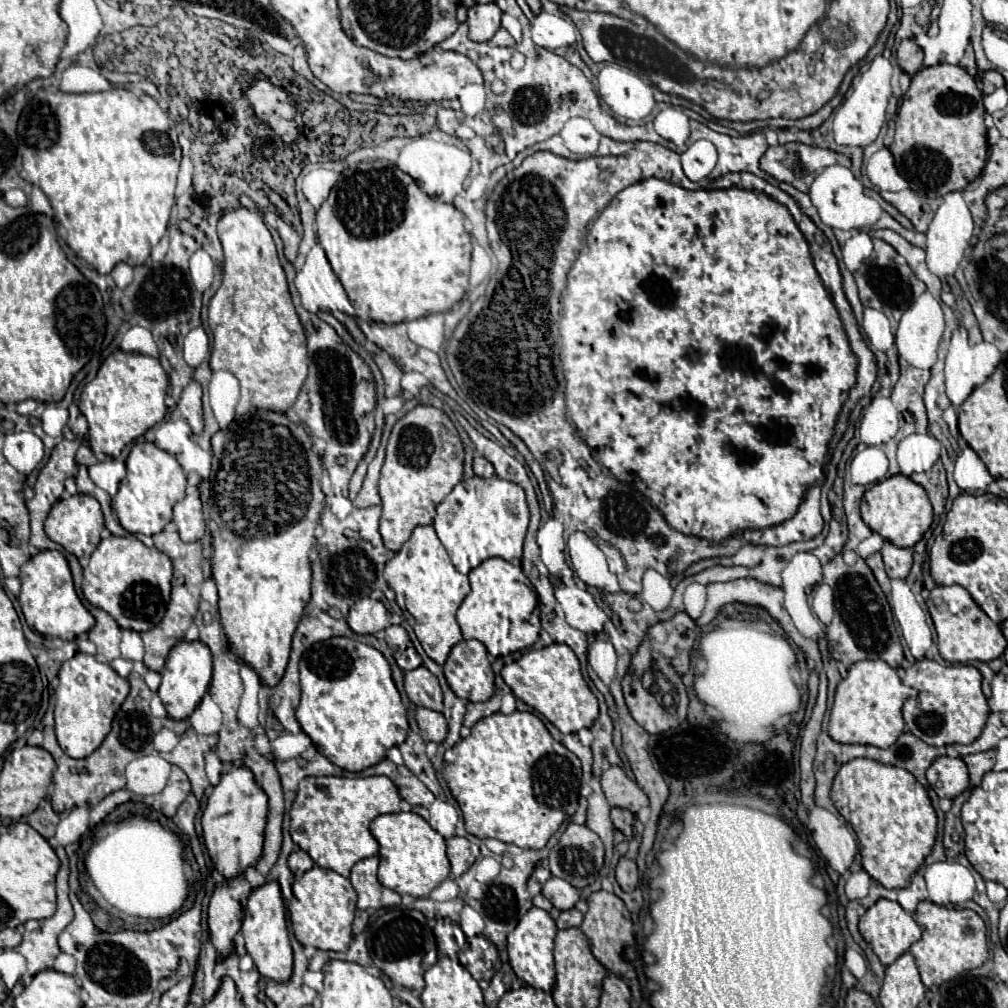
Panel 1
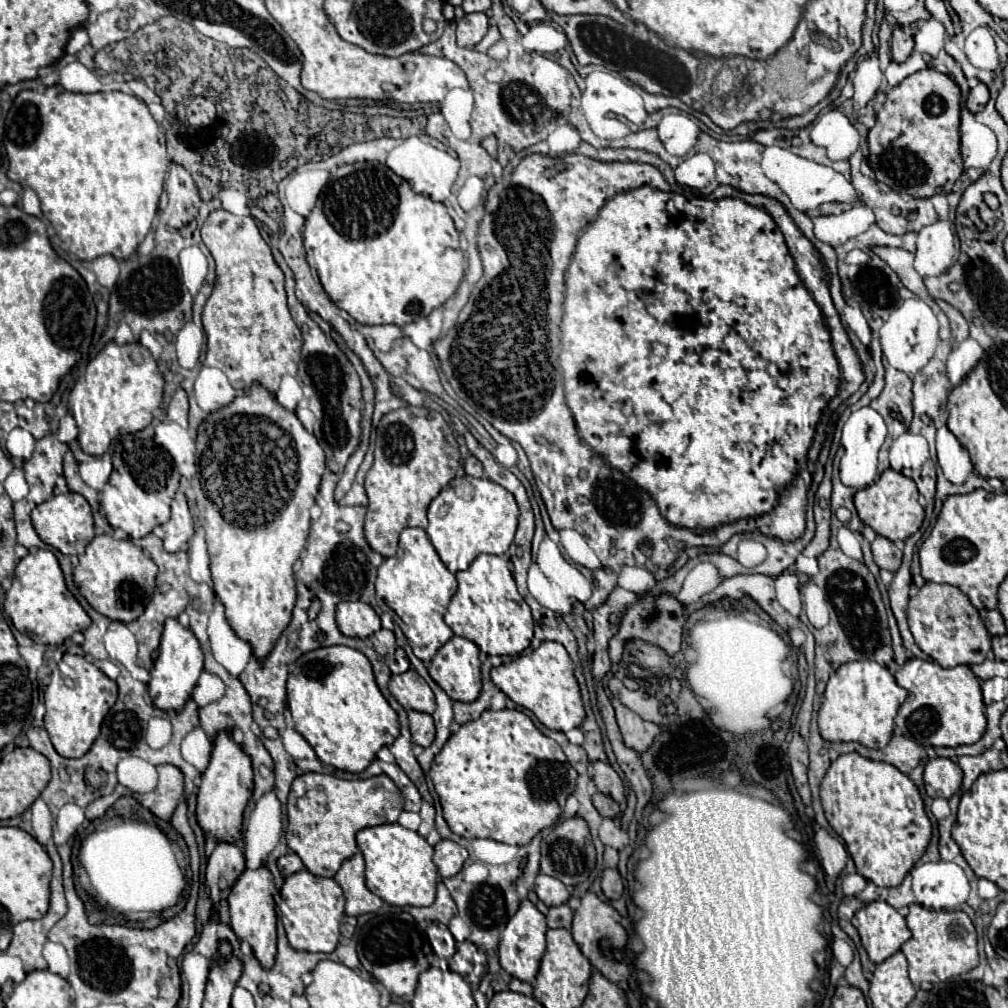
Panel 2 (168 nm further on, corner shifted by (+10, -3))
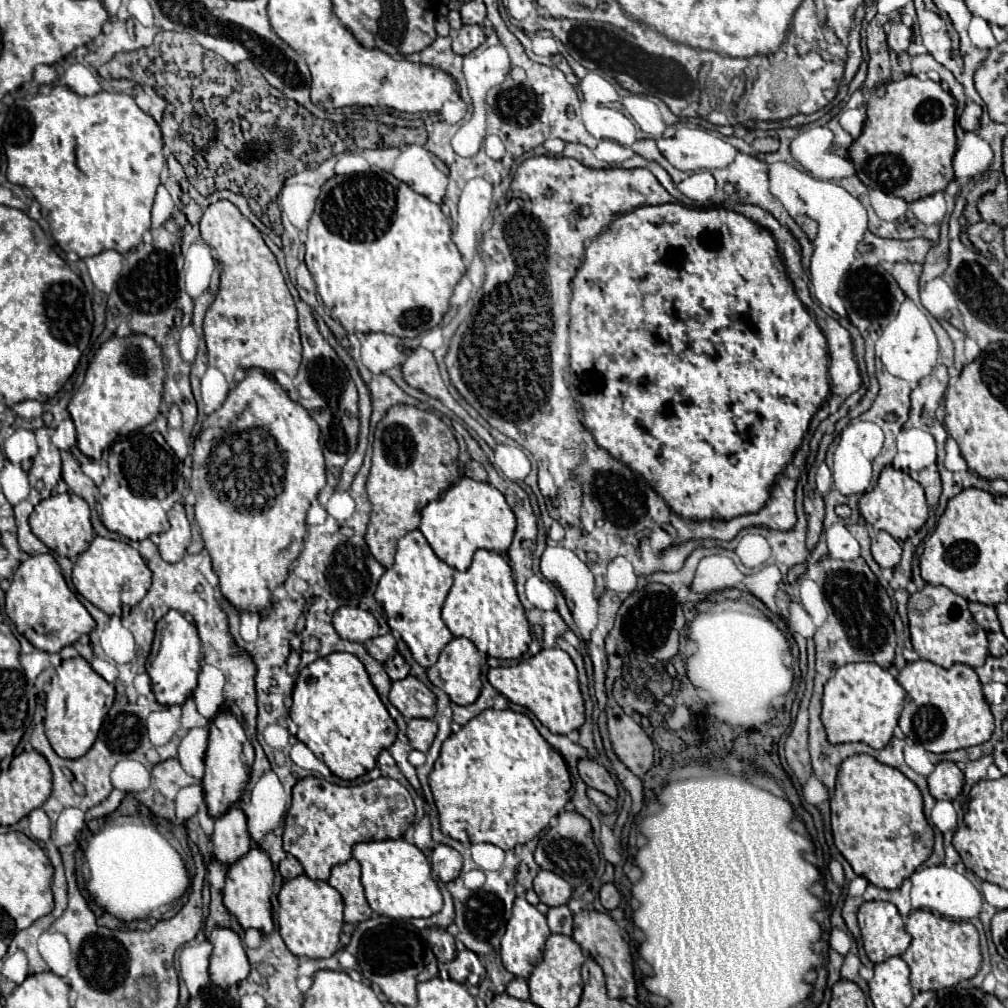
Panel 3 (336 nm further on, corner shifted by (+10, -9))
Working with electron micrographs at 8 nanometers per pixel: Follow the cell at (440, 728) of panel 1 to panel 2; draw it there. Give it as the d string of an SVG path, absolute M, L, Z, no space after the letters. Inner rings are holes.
M408 711L408 719L410 719L410 733L412 733L412 741L416 745L422 747L430 747L430 743L436 737L434 731L434 721L428 713L420 713L420 711Z

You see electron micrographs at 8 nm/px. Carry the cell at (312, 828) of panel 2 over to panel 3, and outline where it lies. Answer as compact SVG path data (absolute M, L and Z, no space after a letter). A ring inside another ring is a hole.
M304 777L292 789L292 805L284 819L284 851L302 863L310 879L326 881L334 865L350 859L356 843L402 839L414 821L414 813L410 793L390 777L348 787L318 777Z

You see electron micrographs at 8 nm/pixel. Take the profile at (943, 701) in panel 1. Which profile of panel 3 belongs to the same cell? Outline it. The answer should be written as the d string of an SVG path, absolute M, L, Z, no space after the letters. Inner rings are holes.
M930 661L906 663L898 673L898 683L906 689L904 709L900 713L900 729L914 743L932 753L946 753L982 745L992 737L994 717L984 699L982 683L968 665L954 663L950 669Z

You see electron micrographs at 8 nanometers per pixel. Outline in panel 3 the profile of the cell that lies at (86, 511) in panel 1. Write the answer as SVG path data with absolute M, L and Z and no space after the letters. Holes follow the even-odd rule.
M64 493L64 495L50 495L48 499L42 499L32 515L30 515L30 529L32 533L52 551L56 551L58 555L64 555L72 561L76 561L76 557L88 549L90 541L94 539L94 529L90 523L90 509L88 503L74 495L74 493Z

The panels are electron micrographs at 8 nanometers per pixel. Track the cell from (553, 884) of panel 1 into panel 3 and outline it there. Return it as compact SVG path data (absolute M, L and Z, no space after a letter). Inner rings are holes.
M540 869L538 875L534 877L534 891L538 893L540 901L546 903L548 907L558 907L568 903L572 895L568 881L564 881L560 875L546 869Z

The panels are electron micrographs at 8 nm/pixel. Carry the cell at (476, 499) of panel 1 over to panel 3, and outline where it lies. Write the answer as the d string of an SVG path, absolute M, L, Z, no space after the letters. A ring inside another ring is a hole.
M462 477L456 483L452 483L448 491L442 493L442 497L430 501L420 511L418 529L430 543L432 551L444 563L458 571L466 571L476 549L494 549L498 553L504 553L510 547L516 529L516 519L504 495L496 487L492 487L486 481Z

